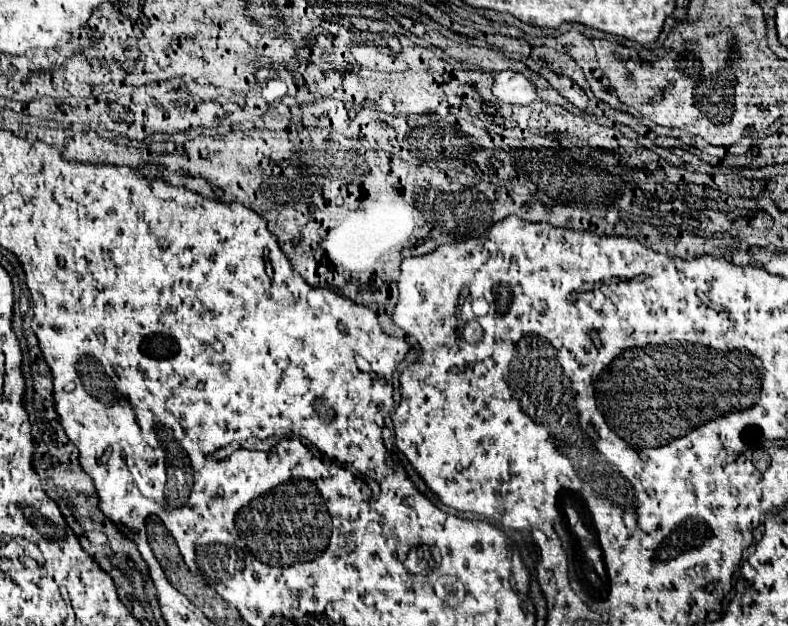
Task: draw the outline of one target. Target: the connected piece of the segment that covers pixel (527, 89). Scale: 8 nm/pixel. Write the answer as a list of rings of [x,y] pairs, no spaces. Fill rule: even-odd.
[[[511,70],[497,72],[493,76],[491,92],[499,102],[507,102],[507,104],[529,104],[537,98],[533,84],[523,74]]]

